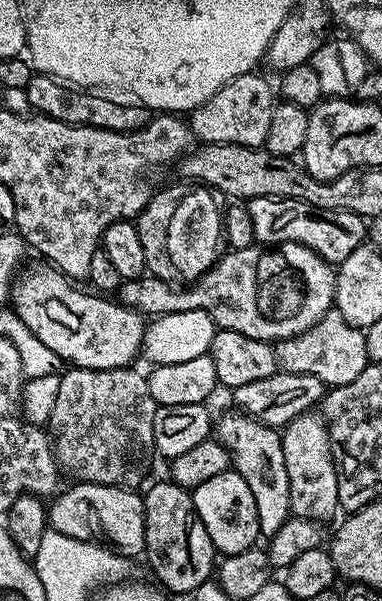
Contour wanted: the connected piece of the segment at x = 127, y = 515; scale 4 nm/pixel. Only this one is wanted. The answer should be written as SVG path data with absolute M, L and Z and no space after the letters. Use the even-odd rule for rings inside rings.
M71 483L71 488L59 491L48 504L48 524L68 538L94 540L99 532L111 545L126 544L125 551L131 557L141 557L146 551L146 527L144 526L144 502L133 488L117 488L114 484Z

